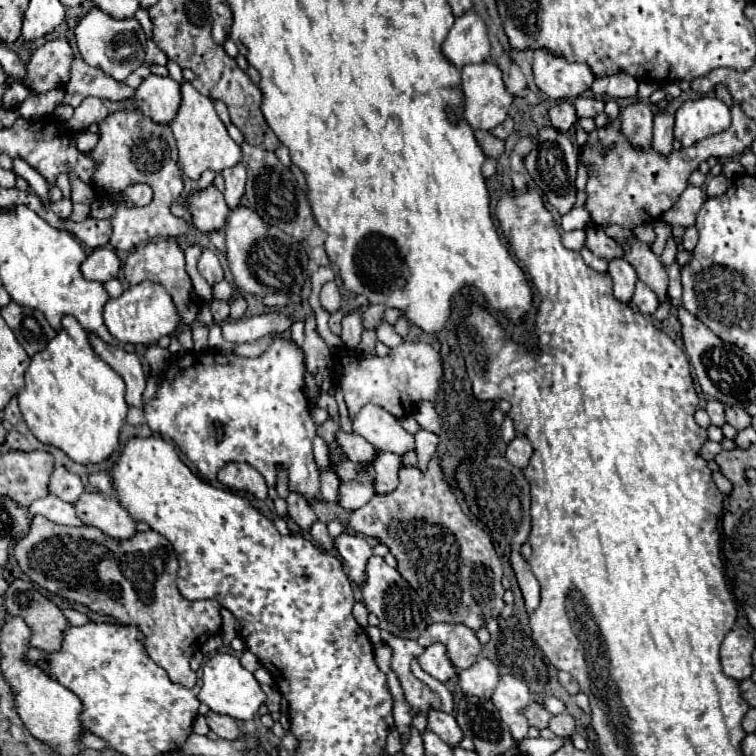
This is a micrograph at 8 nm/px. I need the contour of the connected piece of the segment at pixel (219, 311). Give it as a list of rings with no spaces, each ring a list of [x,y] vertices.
[[[213,301],[213,303],[211,303],[211,313],[213,313],[215,323],[223,323],[223,321],[229,317],[229,303]]]

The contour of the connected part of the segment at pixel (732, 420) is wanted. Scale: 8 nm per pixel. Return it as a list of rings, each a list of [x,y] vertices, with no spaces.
[[[739,405],[725,407],[725,421],[731,427],[735,427],[737,431],[741,431],[741,429],[747,429],[751,425],[751,415],[743,407],[739,407]]]

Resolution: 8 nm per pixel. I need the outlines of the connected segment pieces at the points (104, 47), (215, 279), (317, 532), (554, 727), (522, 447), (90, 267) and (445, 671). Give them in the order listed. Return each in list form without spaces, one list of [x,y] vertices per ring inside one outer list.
[[[93,7],[75,27],[75,41],[79,55],[91,67],[101,69],[115,81],[125,81],[145,59],[145,33],[137,19],[113,19],[101,9]]]
[[[203,249],[201,257],[199,257],[199,263],[197,263],[197,269],[201,273],[201,277],[209,283],[209,285],[215,285],[223,279],[223,269],[221,269],[221,263],[217,259],[217,255],[211,251],[211,249]]]
[[[315,523],[313,525],[313,529],[311,529],[311,537],[317,541],[317,545],[321,547],[321,549],[325,549],[327,553],[333,553],[335,551],[335,545],[333,545],[333,541],[331,541],[331,537],[329,537],[329,533],[327,533],[327,525],[325,523]]]
[[[559,713],[553,715],[549,721],[549,729],[557,735],[557,737],[569,737],[575,731],[575,719],[569,713]]]
[[[515,437],[515,439],[507,445],[505,457],[507,457],[507,461],[509,461],[511,465],[515,465],[517,469],[525,469],[527,463],[529,463],[529,459],[531,459],[531,453],[533,453],[531,443],[529,443],[525,437]]]
[[[99,247],[99,249],[93,249],[85,257],[85,261],[81,265],[81,273],[83,273],[85,279],[105,283],[105,281],[117,277],[119,267],[121,267],[121,263],[119,263],[117,255],[111,249]]]
[[[435,643],[435,645],[429,645],[427,649],[423,649],[423,653],[417,657],[417,661],[425,673],[429,673],[431,677],[435,677],[441,683],[445,683],[449,677],[455,675],[455,667],[451,665],[451,661],[445,653],[445,645],[441,645],[441,643]]]

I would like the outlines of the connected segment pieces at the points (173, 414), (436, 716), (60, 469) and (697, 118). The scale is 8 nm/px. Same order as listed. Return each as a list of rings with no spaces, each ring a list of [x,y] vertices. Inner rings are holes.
[[[275,337],[269,349],[259,357],[239,357],[223,353],[187,353],[187,369],[183,363],[173,363],[161,377],[159,395],[143,405],[143,415],[151,431],[169,437],[185,457],[197,467],[201,479],[215,483],[217,471],[233,461],[245,461],[253,465],[267,481],[269,487],[277,485],[279,469],[287,471],[289,491],[307,497],[307,501],[319,503],[319,469],[313,459],[313,437],[317,425],[309,415],[309,399],[303,389],[305,361],[303,351],[291,341]]]
[[[429,709],[427,711],[427,727],[431,731],[435,731],[449,747],[457,745],[463,737],[463,731],[459,729],[455,717],[445,713],[445,711],[439,711],[439,709]]]
[[[57,465],[51,473],[51,481],[49,481],[49,493],[53,493],[55,497],[73,503],[77,501],[77,497],[83,493],[83,483],[77,475],[69,473],[63,465]]]
[[[699,97],[685,101],[675,113],[675,139],[689,147],[705,137],[725,131],[731,123],[727,105],[717,97]]]

